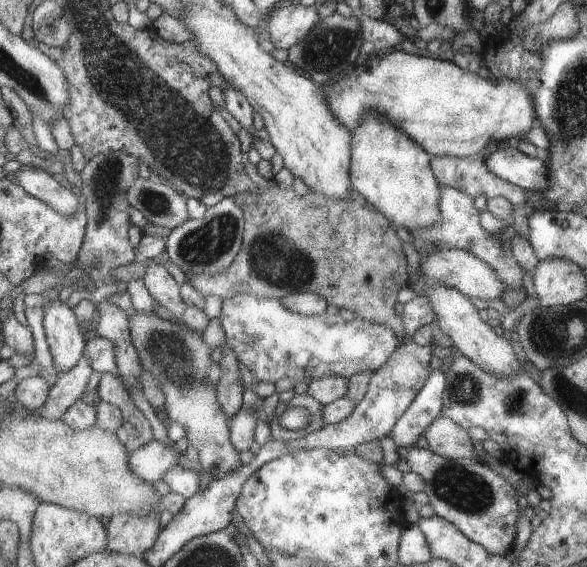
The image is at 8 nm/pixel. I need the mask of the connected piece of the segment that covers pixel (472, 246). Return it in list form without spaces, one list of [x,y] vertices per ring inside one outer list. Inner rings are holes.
[[[441,184],[440,188],[441,222],[435,225],[433,229],[412,229],[411,232],[408,230],[410,236],[419,245],[418,253],[421,257],[426,257],[439,251],[461,249],[477,255],[483,262],[489,263],[497,271],[500,279],[506,282],[508,291],[502,300],[508,307],[508,312],[516,310],[527,298],[524,282],[522,282],[522,276],[524,276],[522,266],[511,254],[508,245],[504,244],[493,232],[484,230],[480,221],[482,216],[480,216],[480,210],[474,204],[474,197],[447,185]]]

